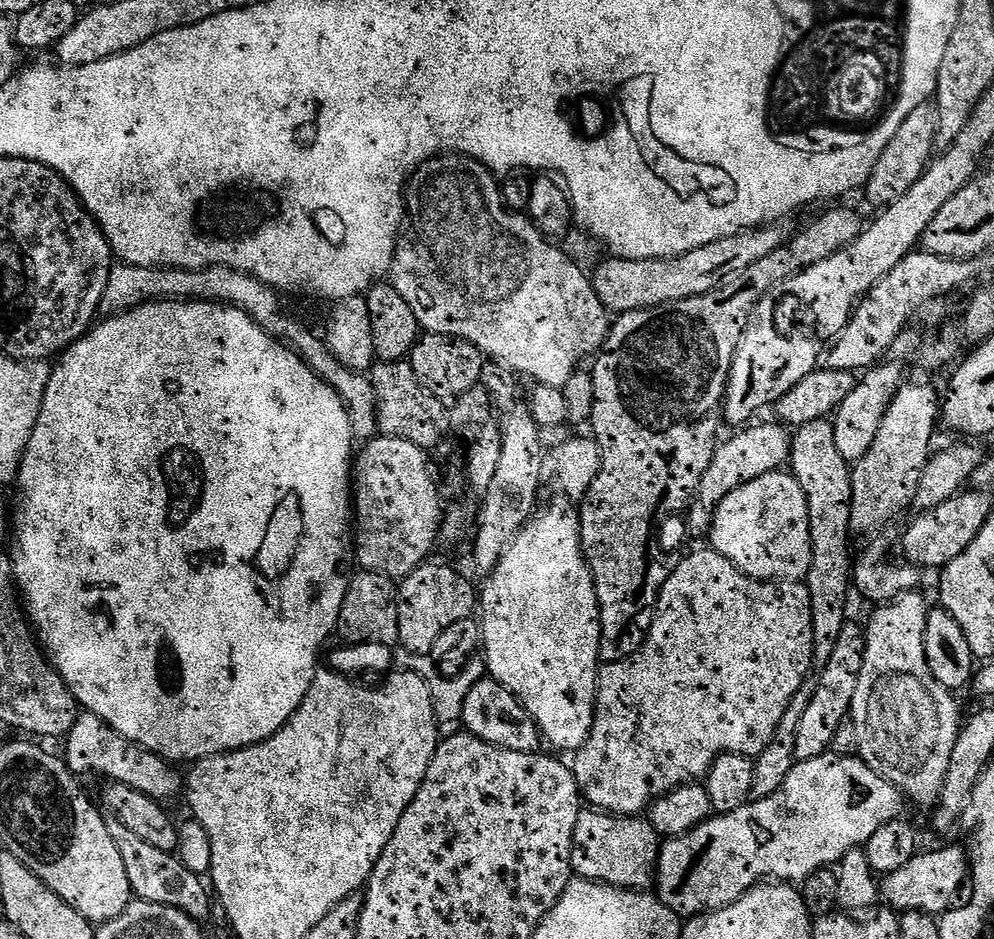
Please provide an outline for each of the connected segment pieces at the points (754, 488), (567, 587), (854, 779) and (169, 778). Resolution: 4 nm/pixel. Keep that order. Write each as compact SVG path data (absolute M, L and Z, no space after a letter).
M784 470L771 472L722 498L712 513L710 547L752 580L800 582L807 577L812 561L811 525L808 499L795 475Z
M556 498L553 504L548 504L545 508L539 507L534 514L529 517L524 527L520 529L504 550L497 566L486 576L484 588L478 592L478 623L482 633L482 659L487 668L487 675L493 680L497 680L510 694L515 696L522 707L528 711L532 721L536 723L536 729L540 731L543 743L549 744L557 753L572 752L579 753L580 749L588 743L595 720L597 718L598 704L598 677L602 672L602 661L600 659L600 638L602 635L602 617L600 614L600 599L596 593L596 579L592 575L592 568L589 559L580 550L582 549L582 537L580 535L581 513L575 512L573 505L567 499Z
M832 755L815 756L793 763L788 777L775 792L753 799L747 806L733 812L713 815L684 835L665 839L658 848L660 903L679 912L681 917L691 918L728 908L767 878L793 886L803 885L816 872L839 865L840 859L853 848L864 848L868 839L883 824L901 815L902 793L899 788L870 770L859 755Z
M77 715L74 726L68 731L66 743L68 743L69 756L67 759L73 769L89 768L100 776L109 776L107 778L109 781L125 784L153 798L172 796L179 788L181 791L182 776L172 769L175 767L169 761L148 752L145 748L131 744L129 740L123 740L113 728L102 723L96 716Z

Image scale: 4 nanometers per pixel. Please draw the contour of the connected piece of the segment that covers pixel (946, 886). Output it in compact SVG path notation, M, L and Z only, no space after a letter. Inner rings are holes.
M944 848L941 852L924 852L912 856L906 866L887 873L882 880L882 896L889 900L897 913L927 912L939 917L957 903L960 887L970 876L970 860L960 848ZM956 900L956 901L955 901Z

